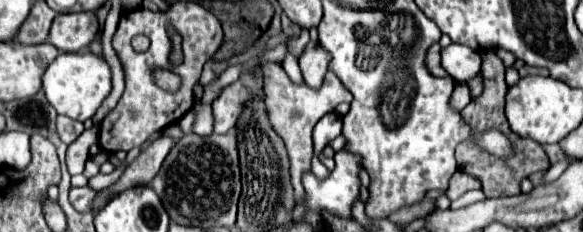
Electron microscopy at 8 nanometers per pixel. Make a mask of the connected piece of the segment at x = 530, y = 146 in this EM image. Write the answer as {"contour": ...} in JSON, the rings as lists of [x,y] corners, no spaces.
{"contour":[[[524,138],[520,142],[520,146],[514,146],[514,152],[512,152],[510,158],[492,158],[492,154],[478,148],[474,140],[464,140],[456,148],[456,160],[458,160],[460,170],[464,170],[464,172],[482,180],[482,190],[484,190],[486,198],[520,194],[520,180],[522,178],[528,178],[532,172],[540,172],[540,170],[550,168],[550,162],[548,162],[548,156],[546,156],[544,148],[538,142],[524,140]]]}

